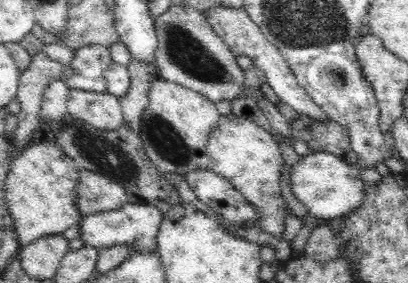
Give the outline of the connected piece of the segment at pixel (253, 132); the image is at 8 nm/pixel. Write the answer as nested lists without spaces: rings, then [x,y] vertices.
[[[230,113],[228,115],[221,115],[215,128],[211,129],[206,151],[210,158],[209,169],[215,174],[225,177],[238,192],[242,193],[242,197],[249,204],[257,208],[258,214],[260,214],[257,224],[261,229],[269,232],[277,240],[281,240],[283,239],[283,234],[285,234],[284,224],[286,215],[284,208],[287,205],[281,196],[279,188],[279,169],[280,164],[284,160],[281,158],[281,151],[279,151],[278,145],[279,142],[275,139],[275,134],[259,127],[251,119]]]

